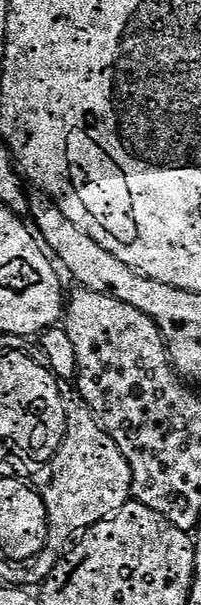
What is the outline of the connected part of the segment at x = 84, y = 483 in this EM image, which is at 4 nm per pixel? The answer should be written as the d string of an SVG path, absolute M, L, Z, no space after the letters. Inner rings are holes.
M82 405L77 406L67 408L65 439L45 468L46 476L40 486L48 524L46 547L50 549L65 548L86 528L94 527L118 512L133 494L131 466L120 452L119 445L101 427L93 411Z

